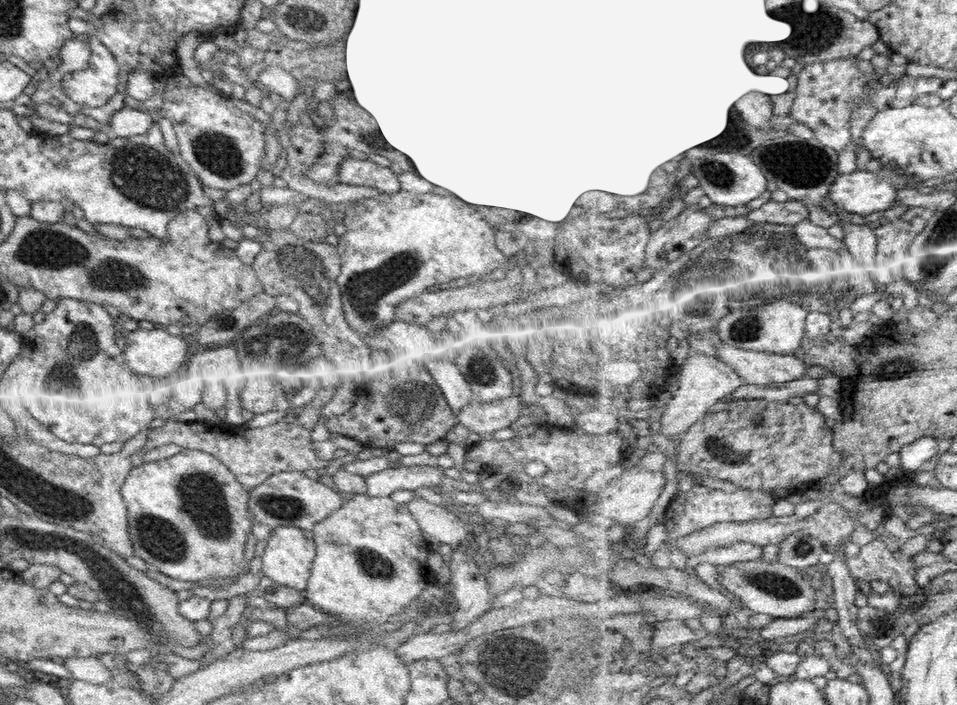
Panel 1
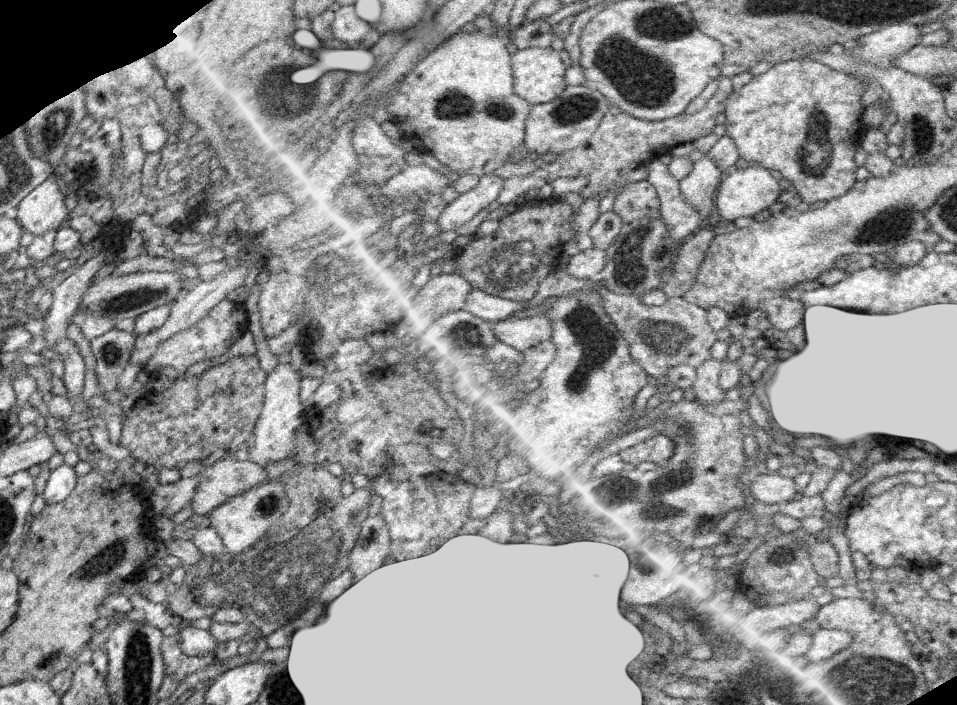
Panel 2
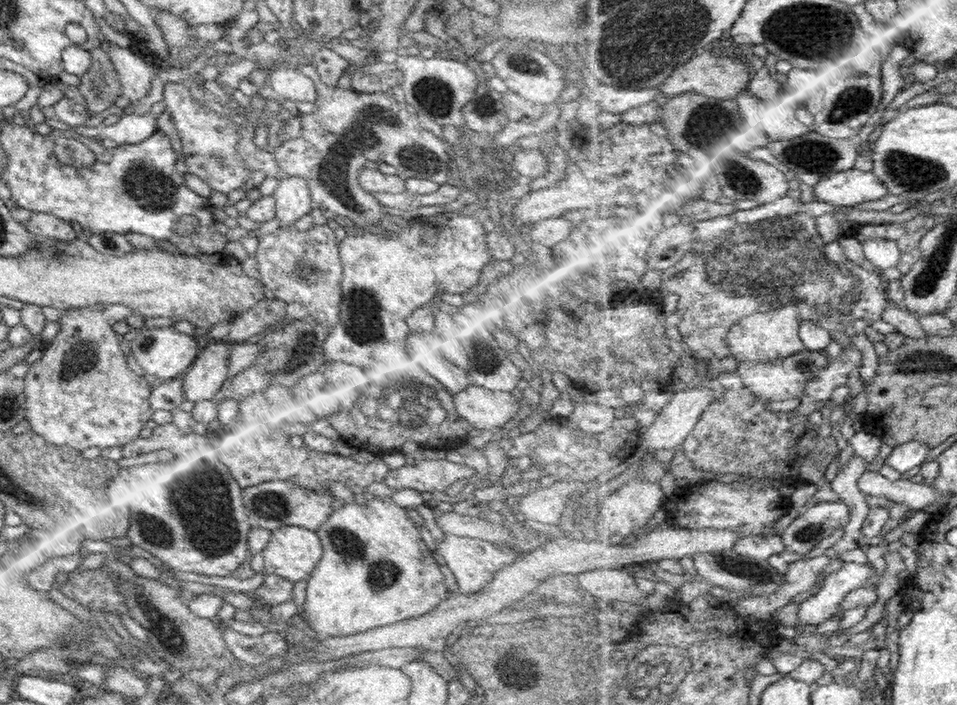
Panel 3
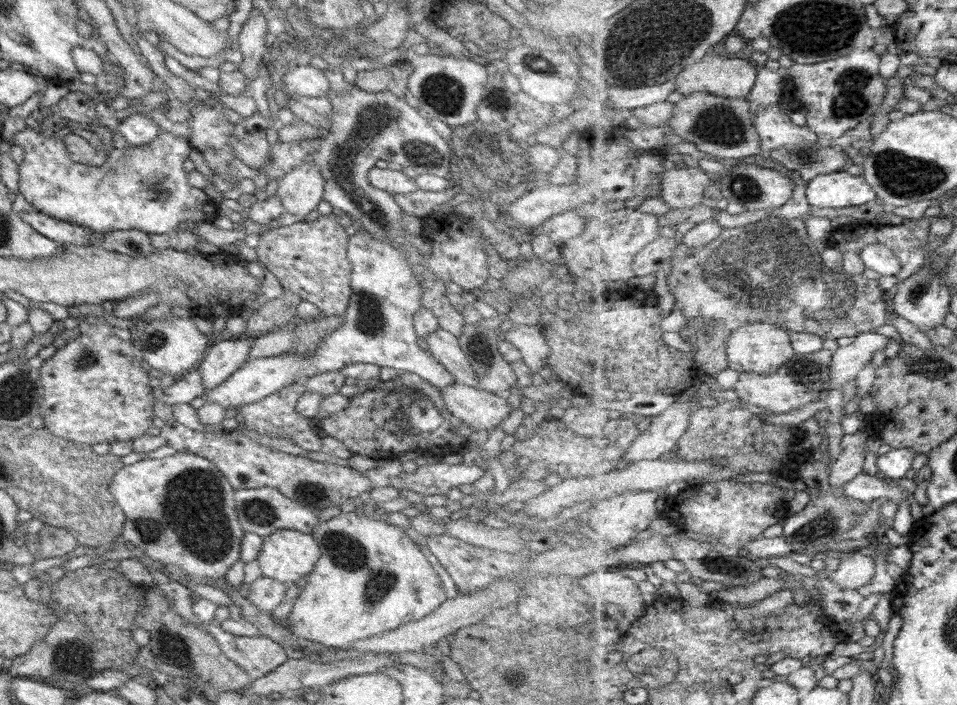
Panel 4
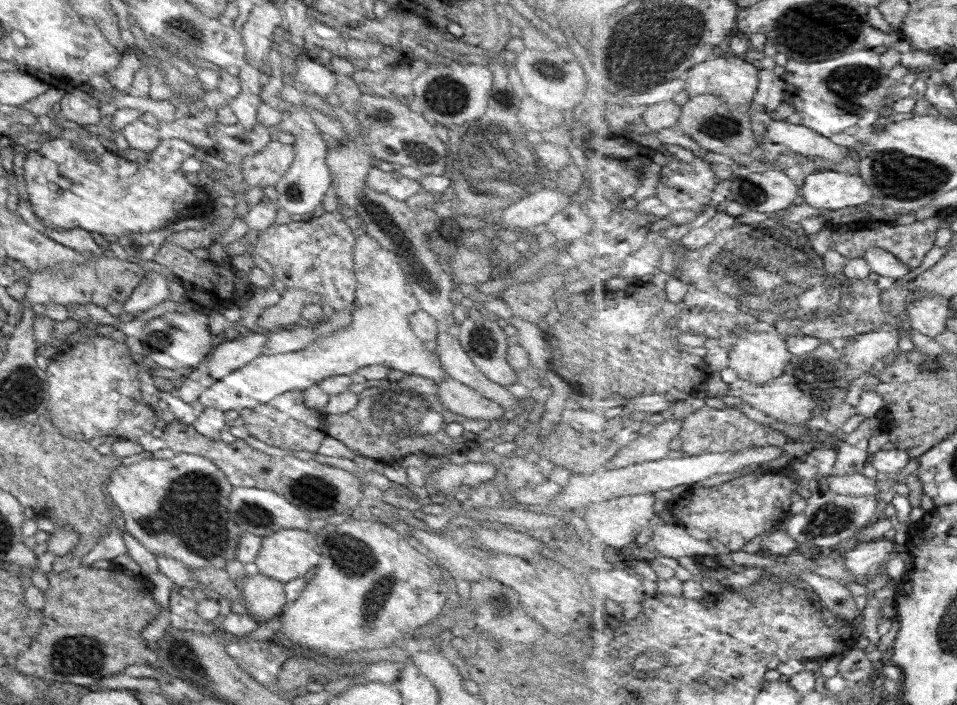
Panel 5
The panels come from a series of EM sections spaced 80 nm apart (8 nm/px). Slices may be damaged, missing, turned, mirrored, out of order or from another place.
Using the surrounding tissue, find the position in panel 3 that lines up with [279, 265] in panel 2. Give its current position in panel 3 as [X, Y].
[615, 532]

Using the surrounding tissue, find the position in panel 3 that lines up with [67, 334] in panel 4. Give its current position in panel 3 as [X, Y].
[61, 337]

